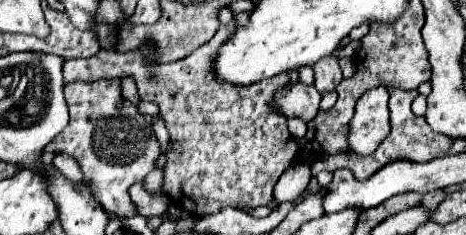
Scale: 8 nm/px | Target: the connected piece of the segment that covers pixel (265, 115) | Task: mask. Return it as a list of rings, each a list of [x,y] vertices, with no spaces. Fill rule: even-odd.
[[[233,24],[221,26],[217,30],[217,34],[207,44],[197,48],[191,56],[177,60],[177,62],[169,62],[169,64],[157,64],[157,68],[147,68],[147,64],[143,64],[143,56],[139,56],[139,52],[119,54],[119,52],[107,52],[107,50],[99,50],[91,58],[67,60],[63,66],[65,82],[73,82],[73,80],[91,82],[91,80],[99,80],[99,78],[133,76],[141,100],[157,102],[157,106],[161,108],[163,120],[167,124],[167,130],[171,134],[163,190],[169,198],[179,202],[179,206],[191,210],[191,212],[197,212],[199,216],[215,214],[227,206],[233,206],[233,208],[267,206],[273,200],[275,182],[295,162],[295,138],[291,136],[291,132],[287,128],[287,120],[269,106],[273,92],[283,88],[287,84],[289,76],[279,74],[279,76],[273,76],[271,80],[261,80],[259,84],[251,84],[251,86],[231,86],[227,82],[215,80],[215,76],[211,76],[213,58],[215,58],[219,46],[229,38],[231,30],[233,30]],[[185,200],[193,200],[195,206],[185,206]]]

